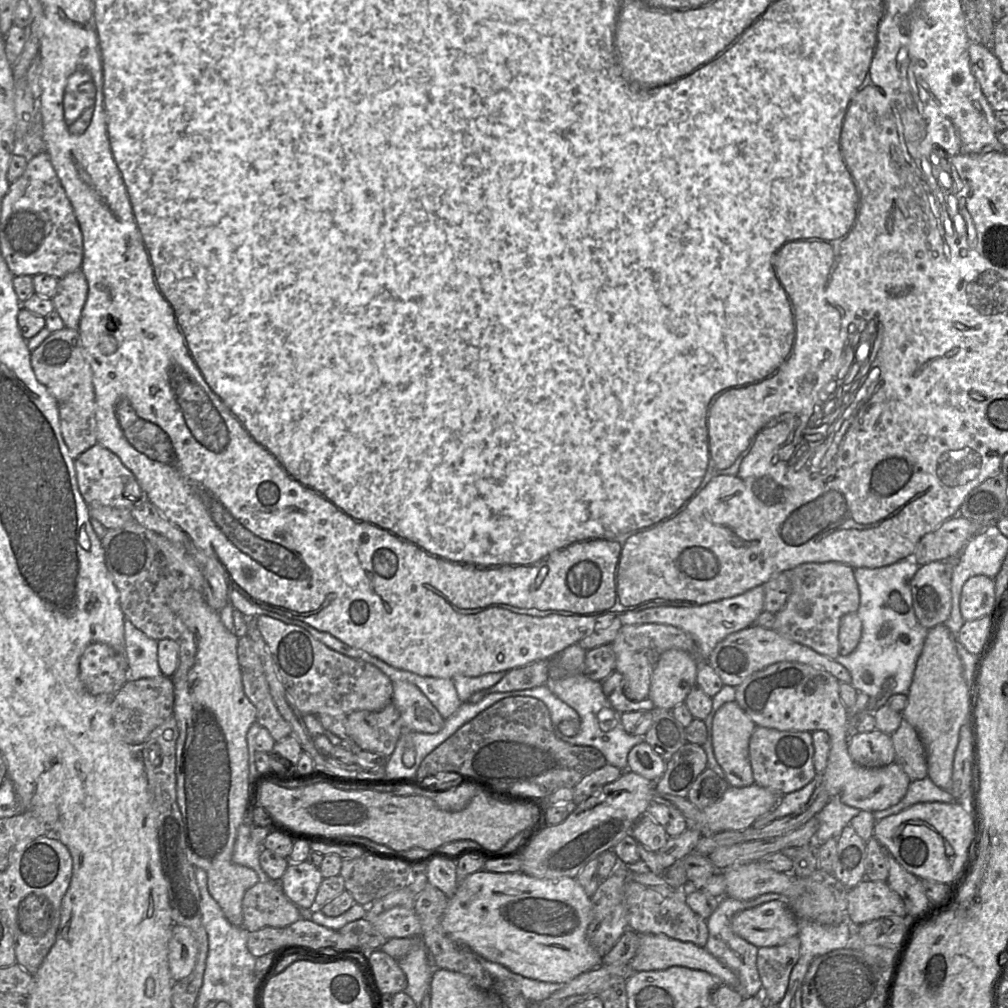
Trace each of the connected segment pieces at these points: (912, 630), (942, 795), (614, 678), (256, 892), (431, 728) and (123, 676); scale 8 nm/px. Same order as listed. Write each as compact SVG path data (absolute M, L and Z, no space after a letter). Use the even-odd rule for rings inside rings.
M906 557L880 568L854 568L860 603L857 614L862 621L862 633L855 650L847 656L838 655L836 662L843 665L852 677L851 685L877 698L874 710L884 706L894 694L908 695L917 660L922 652L928 629L921 625L913 609L910 582L920 565L913 557ZM892 592L898 592L908 606L905 613L896 612L889 604Z
M927 776L921 780L911 781L905 796L895 805L881 811L873 812L876 821L896 814L916 803L942 802L952 803L954 797L946 790L936 786Z
M614 670L602 682L602 689L612 707L620 713L638 710L653 711L655 705L650 698L641 701L632 701L624 695L624 678Z
M258 882L242 900L243 927L254 932L264 927L286 928L302 919L301 909L284 894L279 882Z
M407 681L393 683L392 702L401 716L403 731L439 732L445 720L439 711L414 684Z
M92 643L79 662L79 677L92 695L115 694L128 681L125 649L115 650L105 643Z

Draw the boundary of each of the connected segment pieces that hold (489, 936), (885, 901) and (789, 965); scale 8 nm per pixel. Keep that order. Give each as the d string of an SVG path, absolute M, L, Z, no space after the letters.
M480 870L459 882L455 894L448 899L442 927L454 942L516 974L542 982L565 984L601 964L602 956L590 944L587 936L591 915L591 897L575 878L542 879L523 872Z
M864 878L847 892L847 915L853 924L863 925L883 917L906 917L907 911L901 897L886 881Z
M798 934L782 945L758 948L757 969L762 983L762 997L766 1002L778 1005L783 999L790 973L799 959L799 951Z

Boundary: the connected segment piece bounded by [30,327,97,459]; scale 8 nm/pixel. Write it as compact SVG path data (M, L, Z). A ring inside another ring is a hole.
M64 327L52 332L31 352L30 360L37 380L47 388L58 403L63 440L70 456L77 459L97 443L92 371L82 350L78 330Z

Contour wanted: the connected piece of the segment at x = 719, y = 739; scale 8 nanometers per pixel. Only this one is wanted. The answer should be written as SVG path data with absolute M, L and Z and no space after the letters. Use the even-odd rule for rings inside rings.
M736 700L723 704L715 713L712 723L713 752L730 786L746 787L755 783L749 759L749 740L755 727L756 724Z

